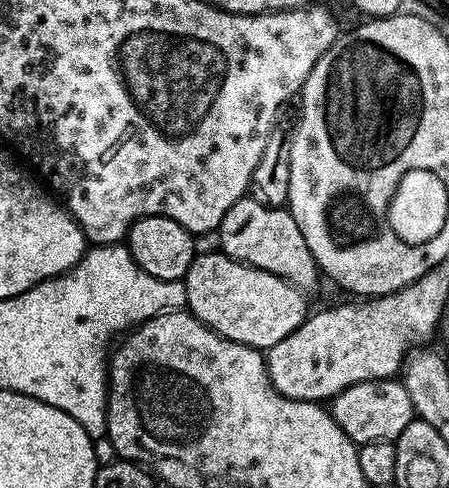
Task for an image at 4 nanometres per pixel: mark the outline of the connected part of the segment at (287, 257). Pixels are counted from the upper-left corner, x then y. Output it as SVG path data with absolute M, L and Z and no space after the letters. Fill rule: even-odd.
M245 195L226 211L219 230L222 235L220 248L230 259L270 271L270 275L278 275L304 291L315 283L318 276L316 260L310 247L306 247L306 239L302 239L302 231L298 231L298 223L294 223L294 215L287 208L272 209Z

